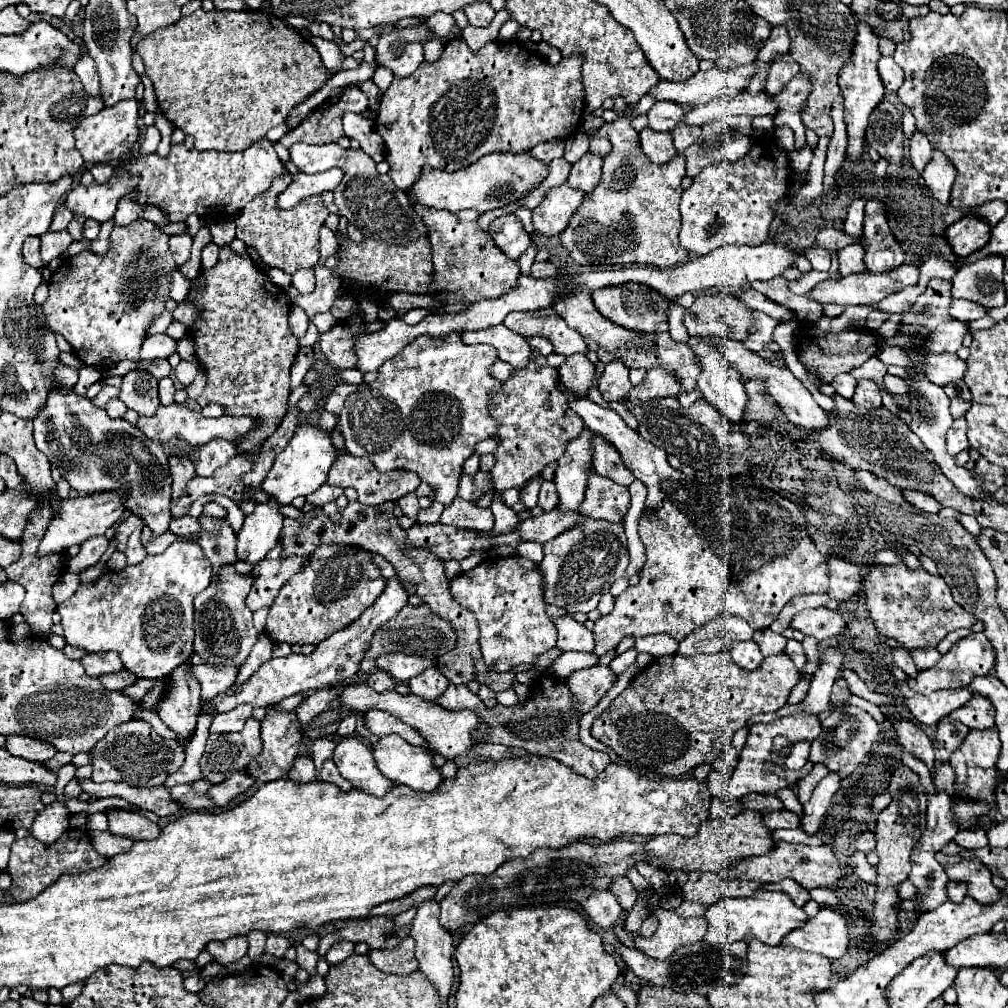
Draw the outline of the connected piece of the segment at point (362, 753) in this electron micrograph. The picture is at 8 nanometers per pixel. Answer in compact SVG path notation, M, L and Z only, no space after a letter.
M359 737L341 739L335 747L333 761L335 761L339 773L347 781L351 781L353 787L357 787L369 795L381 797L393 787L393 781L383 777L381 771L377 769L371 747Z

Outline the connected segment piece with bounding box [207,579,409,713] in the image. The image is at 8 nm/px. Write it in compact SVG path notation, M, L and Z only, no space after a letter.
M389 579L381 597L353 625L333 633L329 639L325 639L321 645L317 645L317 649L311 655L291 653L287 657L269 659L265 665L261 665L261 669L257 669L257 673L253 673L253 677L249 677L249 681L237 685L237 689L233 693L223 691L207 703L213 705L215 713L231 711L241 703L251 703L255 707L265 707L265 705L273 705L273 703L277 703L285 697L297 695L297 693L311 695L311 691L319 691L319 689L325 689L325 687L335 687L341 681L351 679L357 673L357 663L361 663L361 657L365 657L365 649L369 649L369 641L373 639L373 633L385 621L393 619L407 605L407 599L409 599L409 595L399 585L399 581Z

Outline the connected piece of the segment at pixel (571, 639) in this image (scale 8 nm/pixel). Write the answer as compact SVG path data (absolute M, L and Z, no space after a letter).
M571 615L555 617L553 623L555 623L557 631L559 631L557 647L561 651L593 653L593 633L583 623L575 621Z

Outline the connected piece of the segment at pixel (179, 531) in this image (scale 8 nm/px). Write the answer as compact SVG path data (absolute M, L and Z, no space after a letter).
M179 517L171 521L171 533L179 535L179 537L189 537L193 533L199 531L199 521L195 517Z

